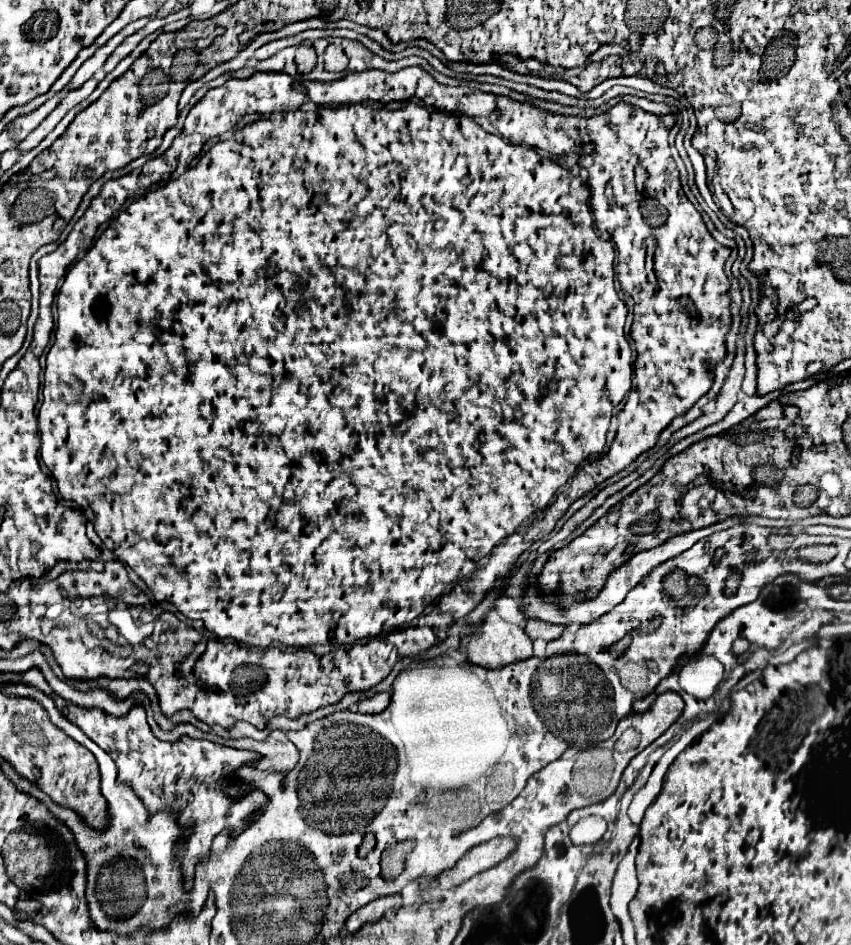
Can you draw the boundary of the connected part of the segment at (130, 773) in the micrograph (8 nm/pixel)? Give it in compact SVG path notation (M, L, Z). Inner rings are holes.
M30 668L22 672L20 682L32 684L42 692L46 692L48 696L52 696L56 708L70 722L74 722L90 740L94 740L100 748L104 748L112 756L112 760L118 766L118 782L132 786L134 794L144 802L150 816L162 810L172 810L178 814L178 828L182 828L182 832L188 832L188 838L178 840L178 856L174 856L174 860L178 860L180 864L186 892L190 892L192 888L196 864L208 858L212 840L226 828L230 828L230 836L236 838L244 830L246 818L250 818L250 814L256 808L268 804L268 796L260 790L254 790L244 798L232 798L228 792L228 788L234 782L232 774L244 764L252 764L260 760L258 754L246 750L234 750L208 740L194 740L188 736L182 736L182 740L176 742L162 742L154 736L152 728L148 726L144 716L144 706L136 704L130 708L126 716L120 718L106 714L100 708L76 706L56 696L50 690L46 678L38 668ZM218 780L220 780L220 788L218 788ZM230 808L234 808L234 820L226 820L226 812L230 812Z

